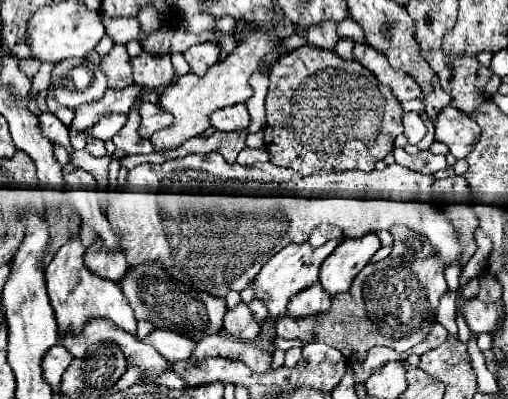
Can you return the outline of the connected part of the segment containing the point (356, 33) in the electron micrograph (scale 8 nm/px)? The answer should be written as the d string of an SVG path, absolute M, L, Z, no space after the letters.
M347 17L347 19L343 19L343 21L339 23L339 37L341 37L341 39L349 37L349 39L353 39L355 43L363 43L363 41L365 41L365 39L363 39L363 29L361 29L351 17Z

